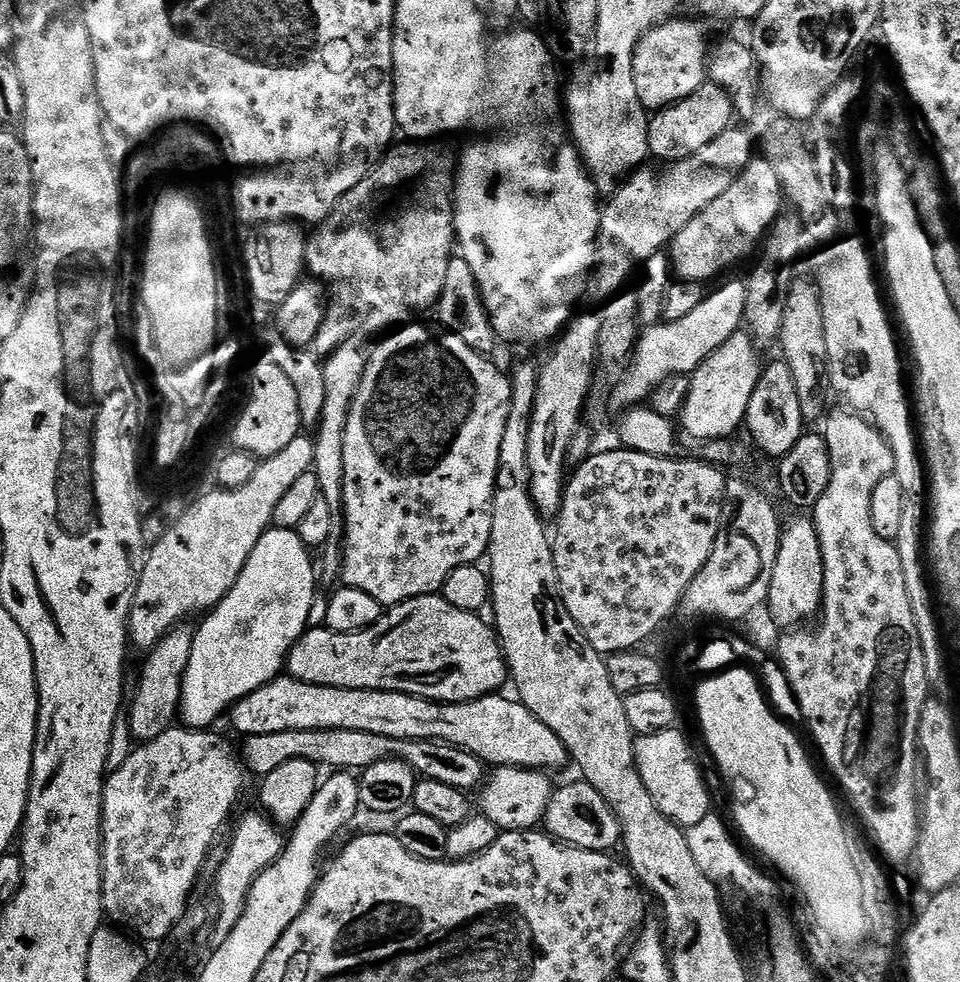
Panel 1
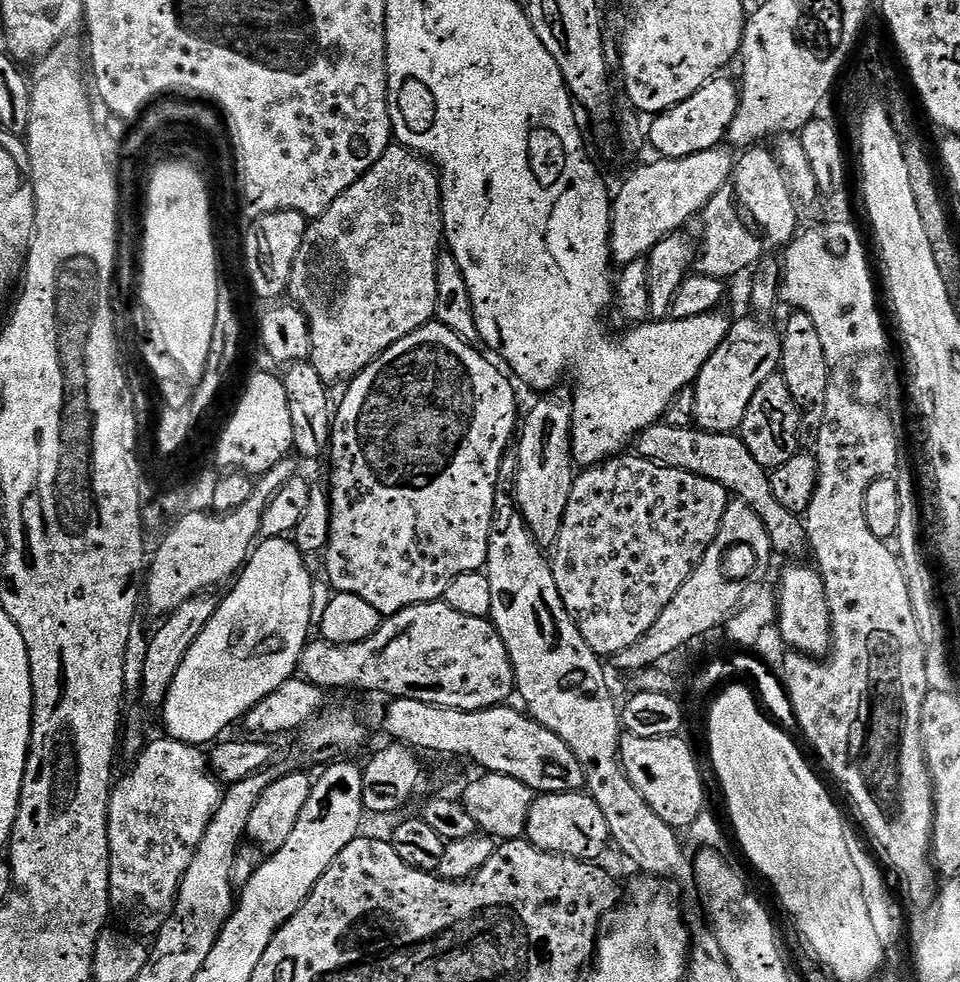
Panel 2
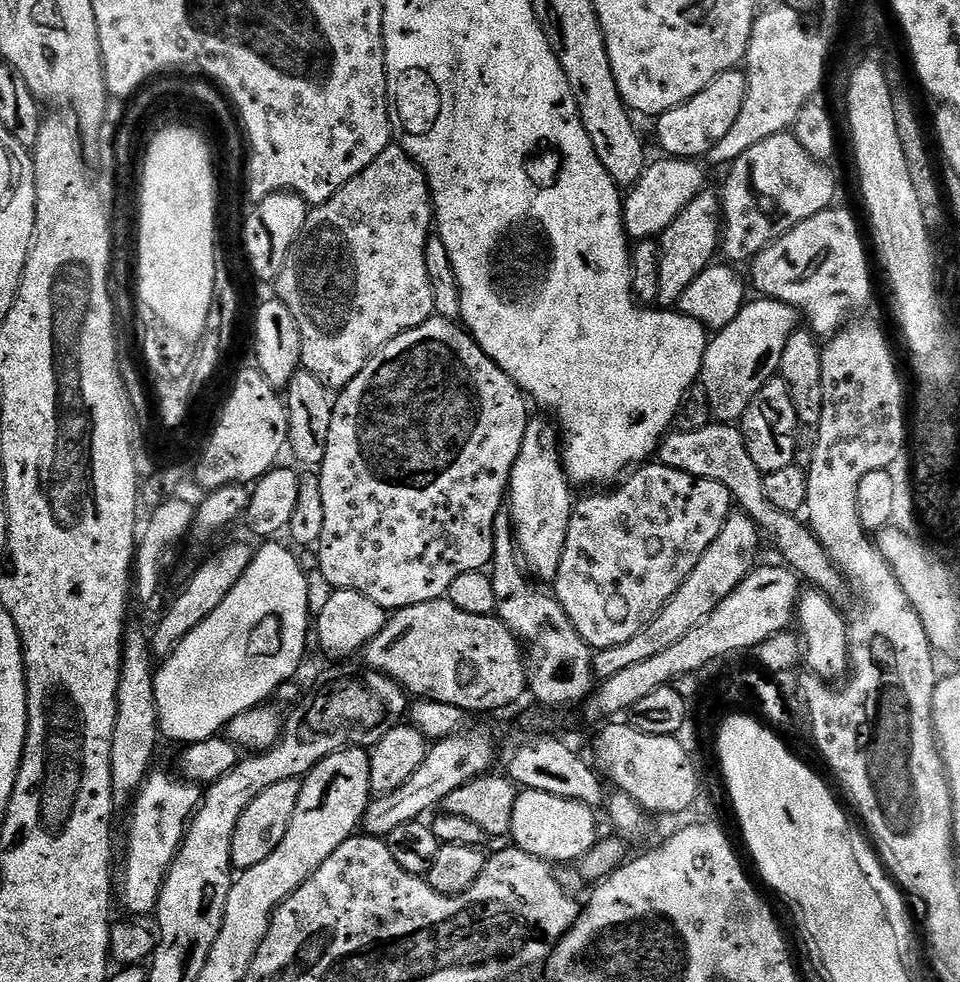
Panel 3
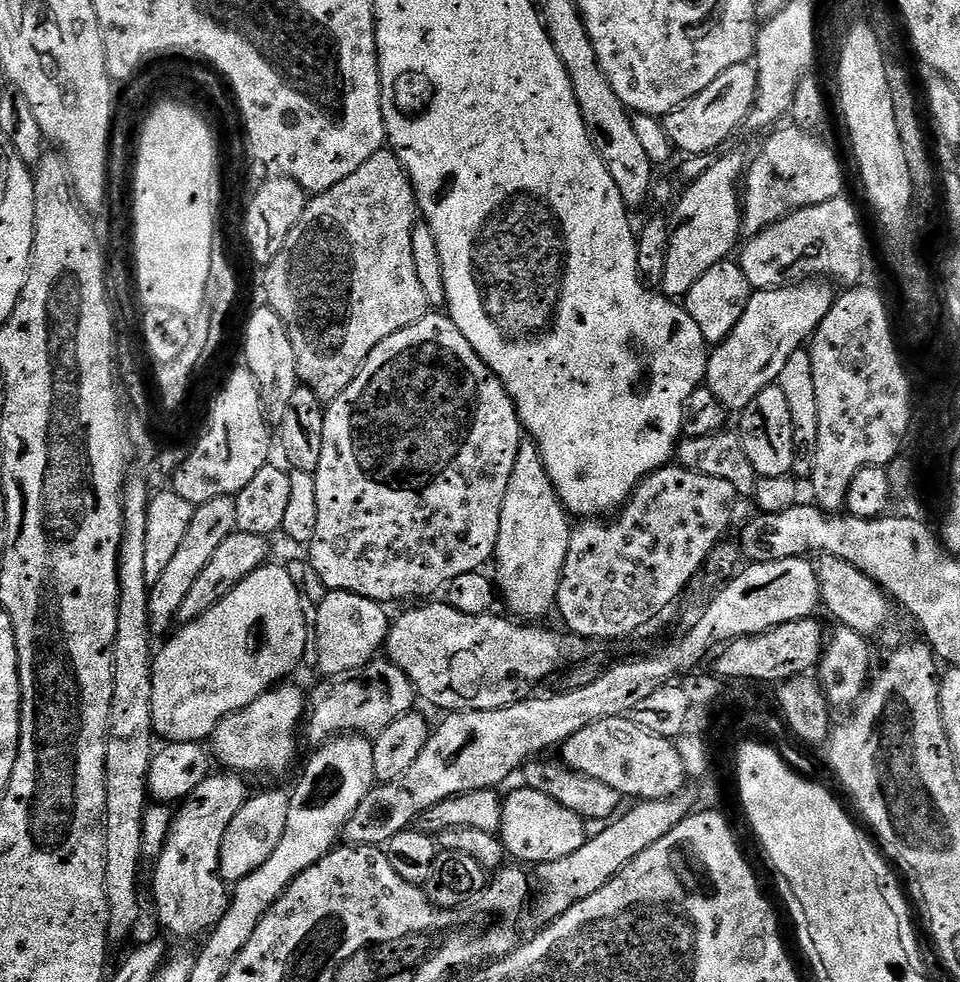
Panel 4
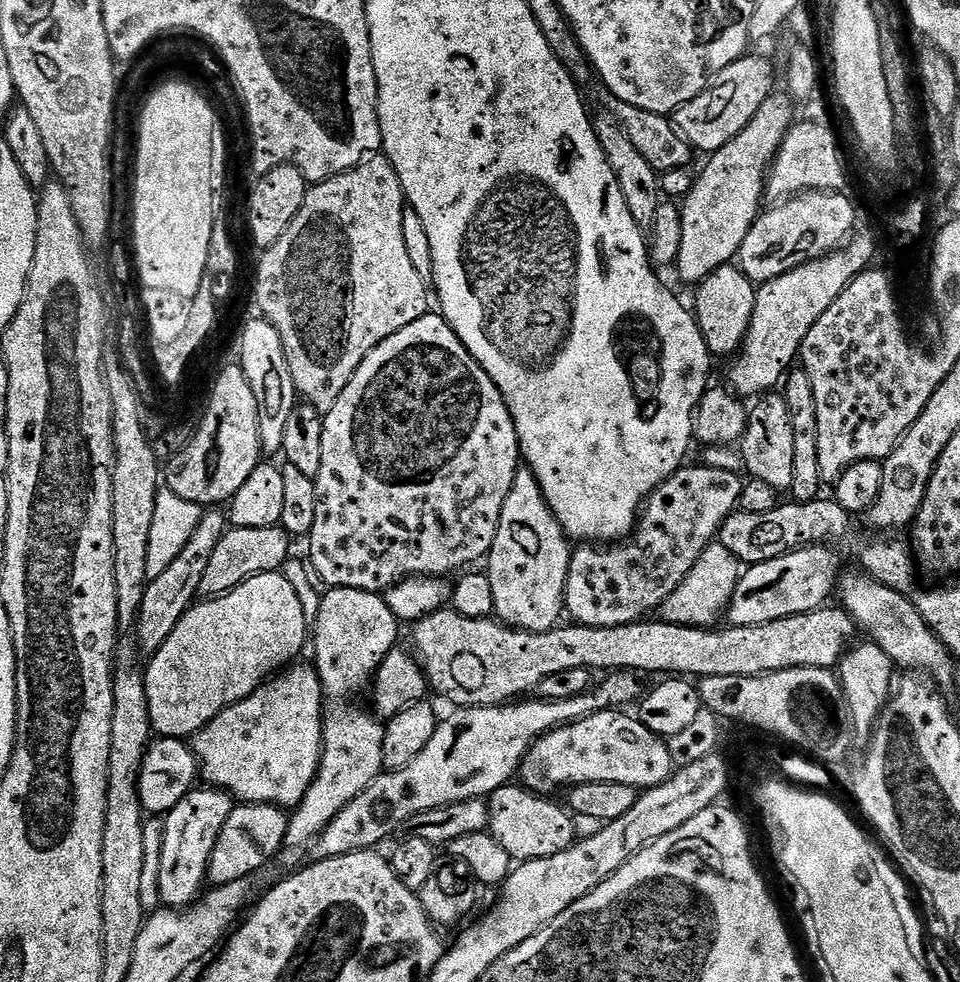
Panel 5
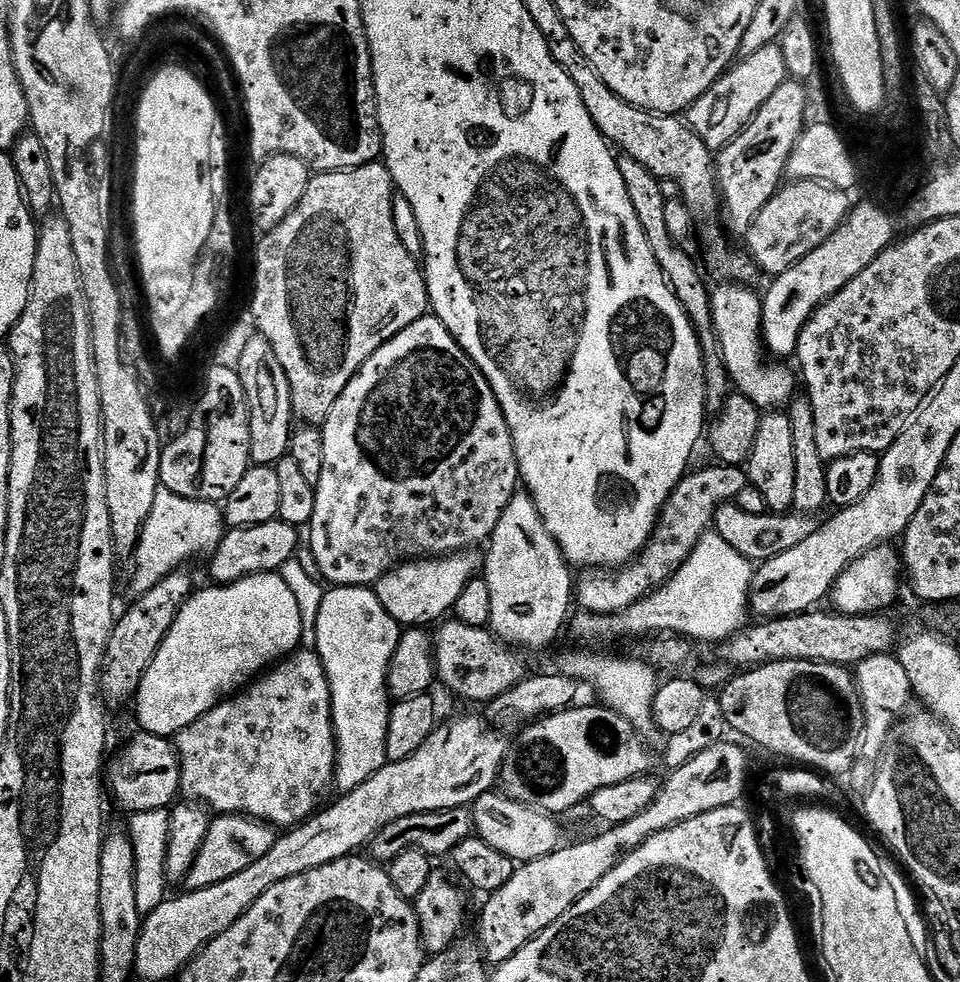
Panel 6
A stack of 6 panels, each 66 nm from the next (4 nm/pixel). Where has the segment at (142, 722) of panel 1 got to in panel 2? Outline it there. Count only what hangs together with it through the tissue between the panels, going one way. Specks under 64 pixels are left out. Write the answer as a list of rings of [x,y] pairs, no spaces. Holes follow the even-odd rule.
[[[201,594],[182,602],[182,606],[178,606],[178,610],[169,612],[157,623],[160,625],[157,626],[156,633],[154,631],[151,633],[148,640],[146,664],[143,667],[141,686],[143,703],[146,702],[150,707],[156,709],[163,705],[172,675],[178,670],[178,666],[182,666],[182,662],[186,658],[186,650],[190,650],[190,646],[194,646],[194,638],[198,638],[198,634],[202,634],[206,622],[210,622],[210,618],[215,614],[217,603],[217,597],[212,597],[212,594]]]

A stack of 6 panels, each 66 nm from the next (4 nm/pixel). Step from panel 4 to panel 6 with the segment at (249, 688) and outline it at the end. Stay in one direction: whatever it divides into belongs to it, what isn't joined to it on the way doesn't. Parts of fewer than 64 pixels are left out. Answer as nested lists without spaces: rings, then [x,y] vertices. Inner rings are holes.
[[[263,572],[235,580],[233,584],[216,584],[212,588],[193,591],[189,600],[178,610],[170,634],[158,646],[154,662],[146,670],[140,689],[134,697],[136,720],[143,731],[155,736],[175,738],[190,722],[198,722],[202,714],[215,704],[240,691],[265,670],[289,657],[301,647],[302,617],[298,601],[286,582],[275,572]]]

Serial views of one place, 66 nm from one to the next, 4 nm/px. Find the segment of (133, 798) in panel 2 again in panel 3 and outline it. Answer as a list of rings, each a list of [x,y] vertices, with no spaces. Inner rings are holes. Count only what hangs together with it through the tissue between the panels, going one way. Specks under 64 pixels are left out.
[[[153,770],[148,773],[139,792],[136,793],[128,812],[128,833],[124,836],[124,873],[118,876],[118,900],[124,903],[128,912],[133,912],[133,917],[151,917],[156,910],[156,903],[160,897],[160,891],[164,885],[166,874],[178,854],[178,850],[184,841],[184,835],[188,832],[188,824],[196,809],[200,807],[202,792],[197,785],[188,783],[179,775],[171,776],[168,772]]]

